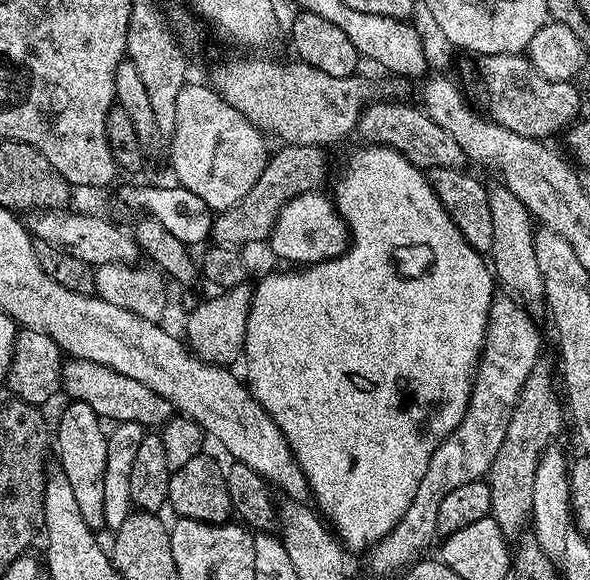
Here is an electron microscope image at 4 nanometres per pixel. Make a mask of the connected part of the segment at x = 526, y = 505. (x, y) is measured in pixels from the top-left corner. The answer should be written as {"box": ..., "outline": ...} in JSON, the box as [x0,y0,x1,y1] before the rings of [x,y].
{"box":[489,362,565,538],"outline":[[[540,362],[525,378],[525,386],[521,386],[521,394],[517,398],[517,406],[509,418],[509,426],[505,430],[505,442],[501,442],[501,450],[491,463],[489,483],[491,486],[490,516],[501,526],[501,530],[509,538],[520,535],[523,527],[528,527],[532,515],[533,482],[537,474],[539,459],[543,452],[556,439],[559,423],[565,420],[565,412],[559,409],[559,400],[555,397],[555,388],[551,385],[551,376],[547,373],[546,363]]]}

